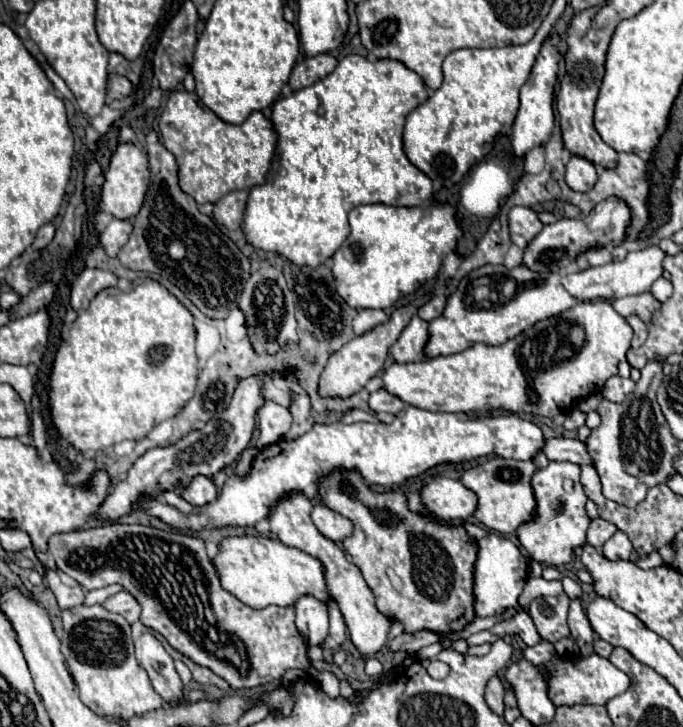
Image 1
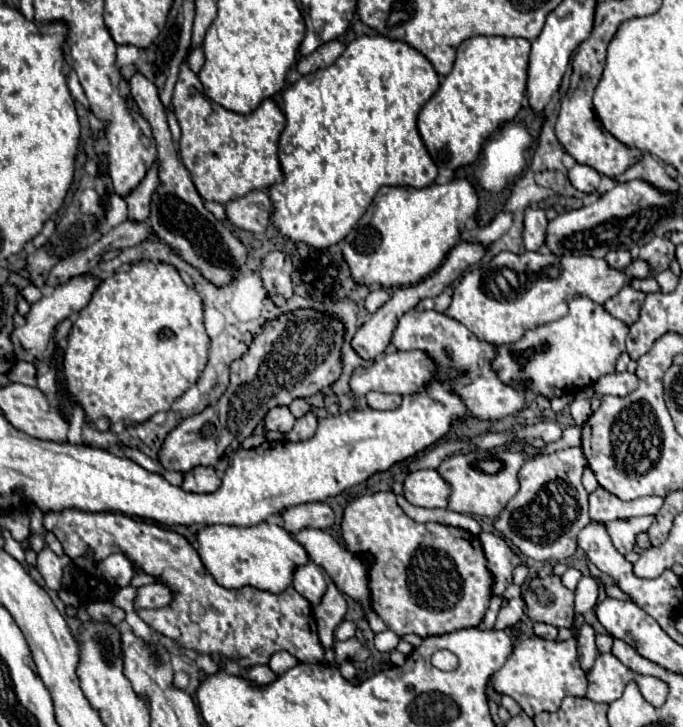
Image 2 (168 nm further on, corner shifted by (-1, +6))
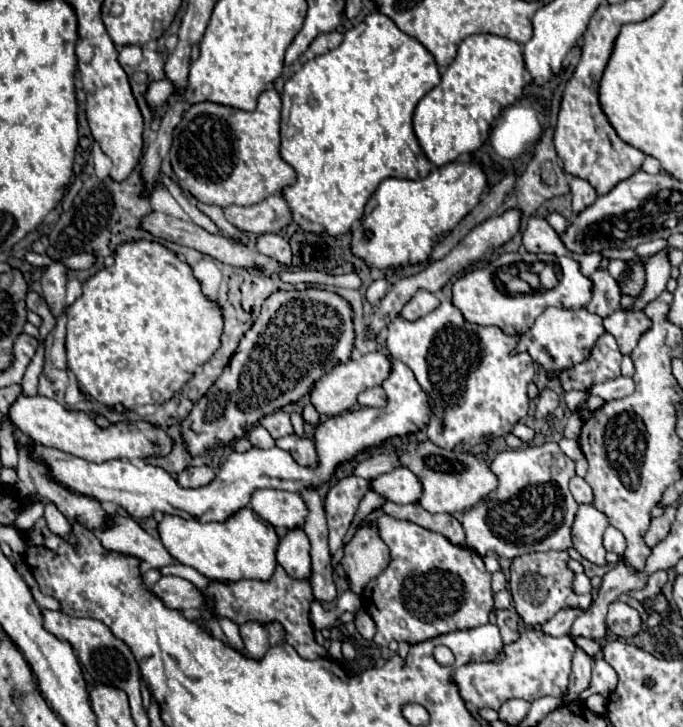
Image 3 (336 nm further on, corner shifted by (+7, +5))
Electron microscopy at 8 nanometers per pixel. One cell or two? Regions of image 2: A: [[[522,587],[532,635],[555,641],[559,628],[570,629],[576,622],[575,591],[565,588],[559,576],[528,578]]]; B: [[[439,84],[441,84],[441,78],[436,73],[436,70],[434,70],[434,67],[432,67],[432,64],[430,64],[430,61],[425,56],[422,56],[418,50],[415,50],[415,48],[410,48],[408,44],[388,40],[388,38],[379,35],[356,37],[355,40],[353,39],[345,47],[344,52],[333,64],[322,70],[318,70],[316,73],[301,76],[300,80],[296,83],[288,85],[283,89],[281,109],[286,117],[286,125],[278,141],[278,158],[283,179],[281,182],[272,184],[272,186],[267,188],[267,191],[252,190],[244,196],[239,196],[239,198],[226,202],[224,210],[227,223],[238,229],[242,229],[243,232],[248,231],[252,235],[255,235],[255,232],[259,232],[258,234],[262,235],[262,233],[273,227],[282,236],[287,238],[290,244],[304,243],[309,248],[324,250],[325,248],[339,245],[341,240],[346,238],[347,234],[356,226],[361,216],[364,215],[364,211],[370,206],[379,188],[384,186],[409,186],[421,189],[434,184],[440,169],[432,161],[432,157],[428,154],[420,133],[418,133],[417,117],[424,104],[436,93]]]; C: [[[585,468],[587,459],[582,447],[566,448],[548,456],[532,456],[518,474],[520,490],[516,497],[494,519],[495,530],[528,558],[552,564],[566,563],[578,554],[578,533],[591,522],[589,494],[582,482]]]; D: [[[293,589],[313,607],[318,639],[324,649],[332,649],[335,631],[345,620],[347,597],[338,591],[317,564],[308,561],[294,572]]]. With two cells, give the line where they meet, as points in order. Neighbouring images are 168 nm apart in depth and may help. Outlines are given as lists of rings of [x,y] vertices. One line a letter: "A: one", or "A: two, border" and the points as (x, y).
A: two, border (531, 624), (533, 622), (543, 622), (558, 628)
B: two, border (267, 191), (271, 204), (268, 217), (271, 227)
C: one
D: two, border (328, 580), (323, 595), (314, 607)

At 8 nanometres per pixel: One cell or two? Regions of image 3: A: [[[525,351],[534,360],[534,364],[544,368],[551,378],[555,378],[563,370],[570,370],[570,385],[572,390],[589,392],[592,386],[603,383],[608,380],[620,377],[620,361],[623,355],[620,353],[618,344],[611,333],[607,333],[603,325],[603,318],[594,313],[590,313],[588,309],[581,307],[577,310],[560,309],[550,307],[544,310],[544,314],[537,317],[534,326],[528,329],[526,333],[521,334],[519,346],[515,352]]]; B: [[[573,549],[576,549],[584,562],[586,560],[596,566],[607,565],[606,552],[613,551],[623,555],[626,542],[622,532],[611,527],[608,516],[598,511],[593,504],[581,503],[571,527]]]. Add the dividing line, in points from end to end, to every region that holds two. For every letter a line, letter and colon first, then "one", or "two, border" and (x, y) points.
A: two, border (606, 333), (604, 332), (592, 344), (583, 360), (576, 362), (568, 368)
B: two, border (609, 526), (605, 529), (602, 536), (602, 545), (607, 551)

